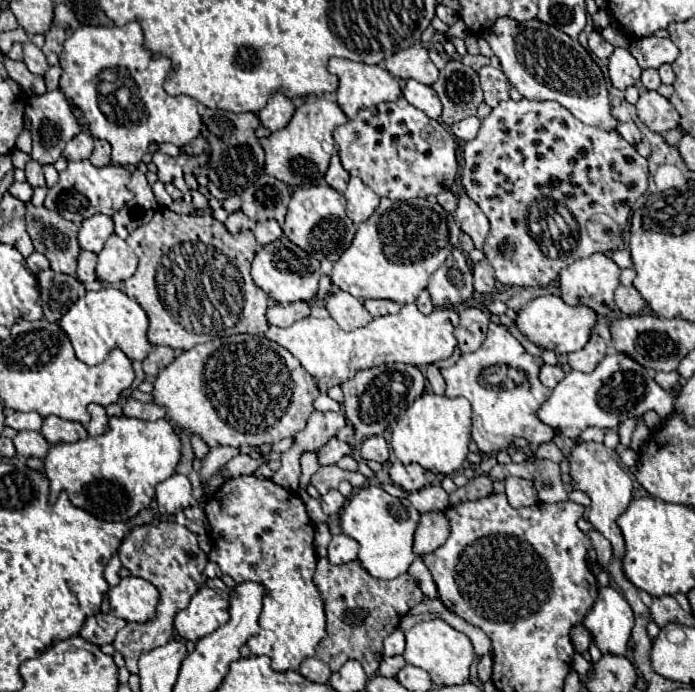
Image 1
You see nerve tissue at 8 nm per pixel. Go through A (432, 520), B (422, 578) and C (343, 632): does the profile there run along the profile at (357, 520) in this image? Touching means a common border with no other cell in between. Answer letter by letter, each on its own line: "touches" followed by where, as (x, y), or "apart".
A: touches (413, 536)
B: touches (410, 564)
C: touches (378, 577)

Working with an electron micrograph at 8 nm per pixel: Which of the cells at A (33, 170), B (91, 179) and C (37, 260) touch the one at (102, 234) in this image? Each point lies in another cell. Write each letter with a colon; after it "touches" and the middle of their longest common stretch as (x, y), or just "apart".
A: apart
B: touches (93, 215)
C: apart

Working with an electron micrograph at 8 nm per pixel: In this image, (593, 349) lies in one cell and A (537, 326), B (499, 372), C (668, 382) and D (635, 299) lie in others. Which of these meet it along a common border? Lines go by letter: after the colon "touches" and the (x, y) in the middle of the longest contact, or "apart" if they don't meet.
A: touches (582, 347)
B: apart
C: apart
D: apart

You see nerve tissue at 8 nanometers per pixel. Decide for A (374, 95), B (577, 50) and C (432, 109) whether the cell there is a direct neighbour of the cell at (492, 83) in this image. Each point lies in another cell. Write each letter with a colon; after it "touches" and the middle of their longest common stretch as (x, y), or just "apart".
A: apart
B: touches (506, 76)
C: apart

